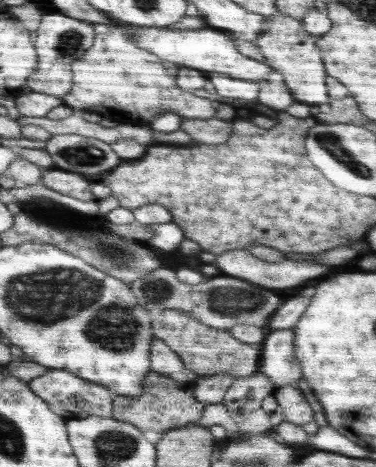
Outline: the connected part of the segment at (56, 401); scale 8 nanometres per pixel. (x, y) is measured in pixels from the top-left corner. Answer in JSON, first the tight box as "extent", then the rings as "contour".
{"extent":[28,369,117,421],"contour":[[[50,369],[45,375],[31,380],[28,385],[65,421],[86,416],[110,418],[112,416],[112,401],[117,395],[114,391],[102,386],[101,382],[94,383],[84,380],[82,377],[70,374],[70,371],[63,369]]]}

